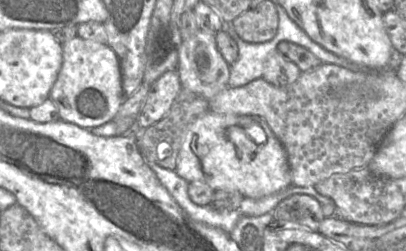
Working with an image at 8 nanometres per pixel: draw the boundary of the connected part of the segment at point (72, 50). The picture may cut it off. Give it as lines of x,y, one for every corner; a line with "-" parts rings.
76,36
62,44
62,52
62,66
49,93
60,119
86,129
112,121
124,100
120,64
114,50

